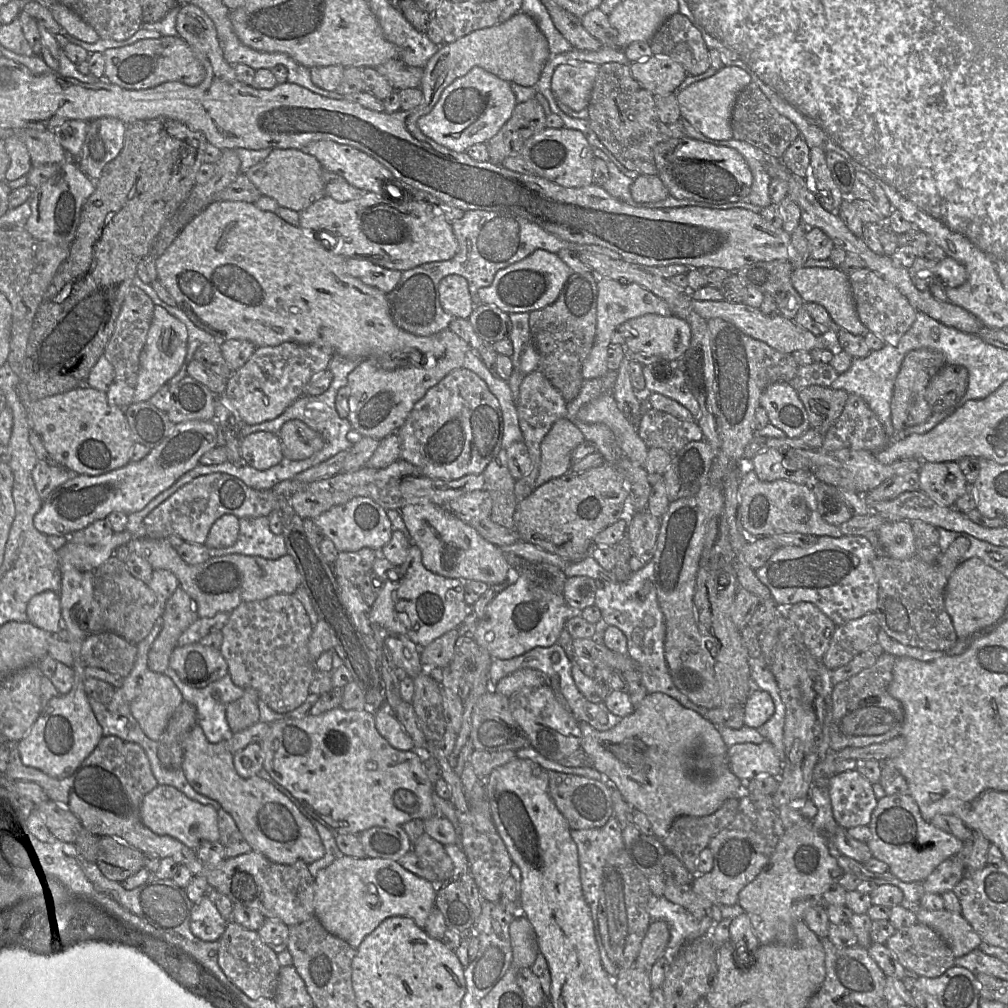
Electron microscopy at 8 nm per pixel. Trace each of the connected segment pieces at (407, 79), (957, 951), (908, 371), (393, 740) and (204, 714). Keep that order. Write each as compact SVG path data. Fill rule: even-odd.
M391 59L375 67L395 90L420 88L424 76L424 68L410 66L400 59Z
M919 906L915 909L915 913L919 923L932 928L944 939L956 958L979 948L982 942L980 936L961 913L946 909L927 910Z
M929 348L913 350L905 356L895 380L891 400L892 425L896 432L922 424L932 416L933 412L926 401L925 392L932 377L945 364L943 354Z
M387 703L374 711L375 724L379 734L395 749L413 751L415 744L400 722L390 710Z
M170 667L164 674L173 680L184 701L196 708L197 724L209 742L228 741L232 737L234 733L226 719L226 708L229 703L244 696L245 689L236 686L228 673L204 688L193 688L187 685Z

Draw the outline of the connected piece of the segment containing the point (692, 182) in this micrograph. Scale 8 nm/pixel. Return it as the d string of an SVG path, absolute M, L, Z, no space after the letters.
M688 136L670 138L654 148L658 176L671 196L711 204L747 202L753 183L752 172L735 149L709 144Z

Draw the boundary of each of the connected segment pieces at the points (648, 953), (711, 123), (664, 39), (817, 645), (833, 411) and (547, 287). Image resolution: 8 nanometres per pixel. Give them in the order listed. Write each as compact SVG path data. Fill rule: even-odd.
M652 921L642 941L634 966L650 971L653 964L666 953L669 938L668 924L665 921Z
M724 66L711 77L695 82L677 93L680 116L708 138L730 140L733 138L731 116L736 98L750 83L751 76L741 67Z
M680 12L673 14L664 21L649 43L654 55L666 56L675 60L684 67L688 75L700 75L711 66L709 48L701 32Z
M811 602L788 608L788 618L798 627L811 655L822 661L837 625Z
M808 386L798 392L808 417L810 427L825 435L841 415L849 393L843 389Z
M538 249L526 258L499 270L491 285L478 289L480 304L495 305L506 313L531 312L552 304L573 273L556 253Z

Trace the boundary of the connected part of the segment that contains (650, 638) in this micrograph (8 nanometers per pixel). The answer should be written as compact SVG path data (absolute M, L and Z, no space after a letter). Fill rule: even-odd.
M591 555L569 563L564 569L564 573L567 577L587 576L596 581L595 605L601 610L602 620L605 621L607 626L615 626L625 634L627 655L637 662L638 671L647 692L660 692L681 702L689 699L674 685L665 660L664 639L666 627L654 587L653 561L645 563L625 582L619 582L612 571L604 570ZM646 582L652 582L653 588L646 593L645 597L639 597L638 591Z

